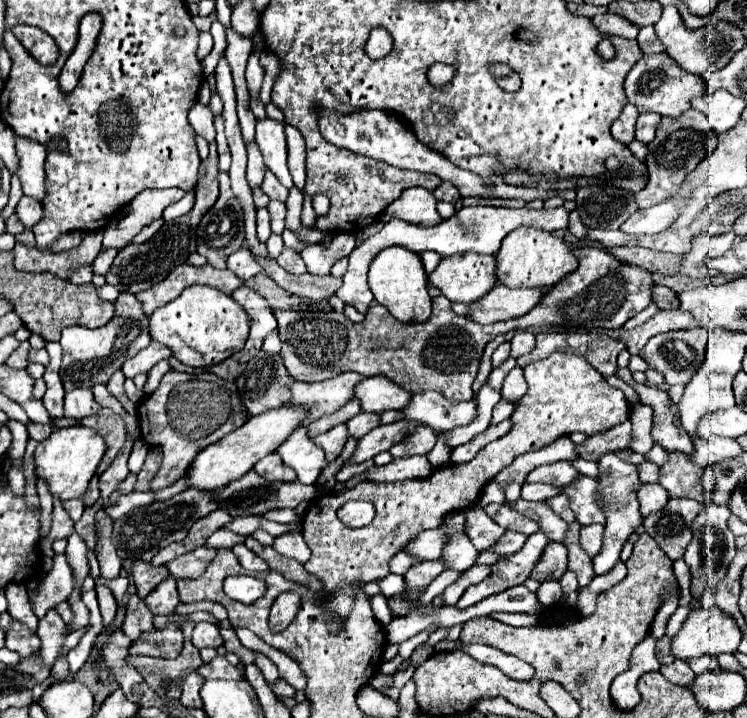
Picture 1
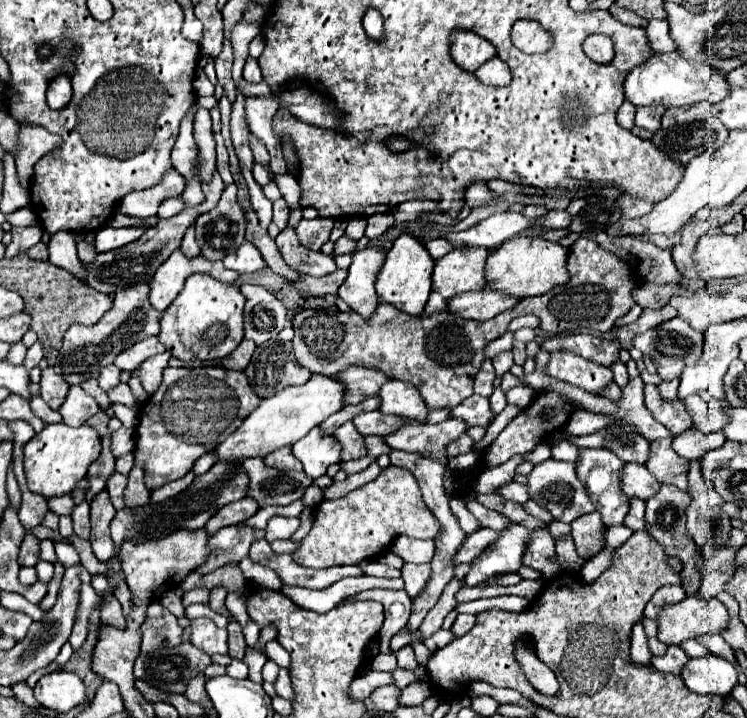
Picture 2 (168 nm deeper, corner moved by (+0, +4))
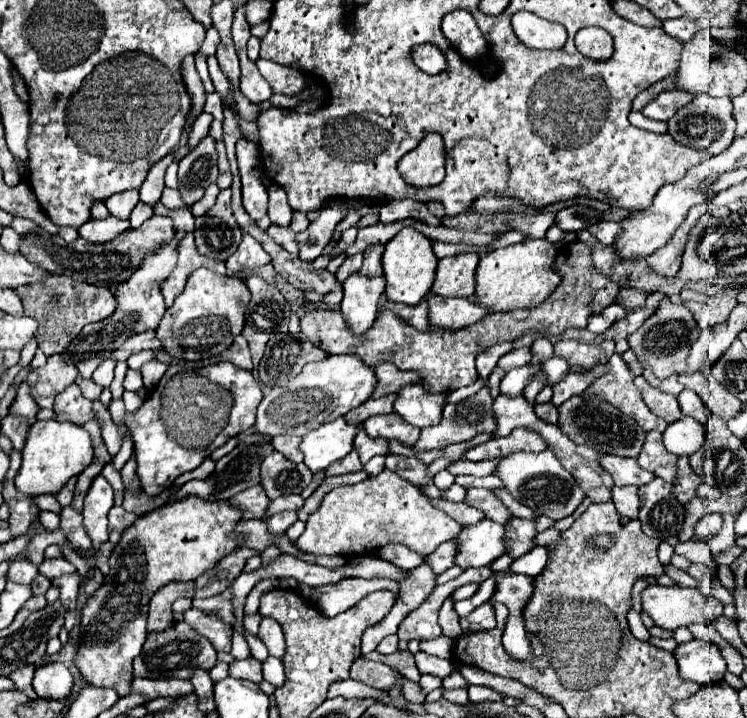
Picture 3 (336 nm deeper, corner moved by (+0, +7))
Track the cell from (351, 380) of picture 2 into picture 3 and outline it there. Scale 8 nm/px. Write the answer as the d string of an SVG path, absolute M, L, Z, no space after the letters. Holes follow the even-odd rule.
M382 363L378 367L374 367L374 373L376 373L376 389L372 393L374 399L382 397L382 395L390 395L390 393L396 393L402 385L408 385L408 383L418 383L418 375L416 373L406 373L406 371L400 371L396 365L390 365L390 363Z

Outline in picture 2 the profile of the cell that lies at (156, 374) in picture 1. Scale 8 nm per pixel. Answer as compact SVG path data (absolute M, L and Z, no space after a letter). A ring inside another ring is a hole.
M162 352L158 356L150 356L150 360L144 360L132 374L136 374L148 394L156 392L158 384L162 382L162 370L168 366L170 352Z

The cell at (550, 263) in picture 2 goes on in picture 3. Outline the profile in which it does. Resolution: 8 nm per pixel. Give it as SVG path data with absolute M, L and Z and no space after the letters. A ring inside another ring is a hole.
M526 239L504 249L488 251L480 257L476 269L476 301L490 305L494 311L524 309L542 303L562 281L552 267L556 255L558 249L548 239Z

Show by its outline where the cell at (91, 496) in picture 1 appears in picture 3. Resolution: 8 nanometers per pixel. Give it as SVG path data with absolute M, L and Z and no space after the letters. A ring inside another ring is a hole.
M72 477L72 479L60 489L60 493L56 495L62 507L66 507L66 505L72 503L72 499L74 499L74 489L76 489L76 477Z

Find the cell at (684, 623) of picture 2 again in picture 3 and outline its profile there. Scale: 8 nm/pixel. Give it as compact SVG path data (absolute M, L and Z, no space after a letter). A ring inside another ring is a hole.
M650 585L642 591L642 609L654 619L654 625L676 631L678 627L688 627L692 623L712 623L722 615L722 605L716 599L704 597L698 589L684 589L684 587L662 587L662 585Z

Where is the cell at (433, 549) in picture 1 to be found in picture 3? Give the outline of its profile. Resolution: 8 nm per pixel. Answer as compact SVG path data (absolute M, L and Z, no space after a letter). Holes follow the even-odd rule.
M390 543L390 545L382 547L378 551L378 557L398 565L400 569L416 569L418 565L424 563L424 557L420 553L408 549L406 545L400 545L400 543Z

